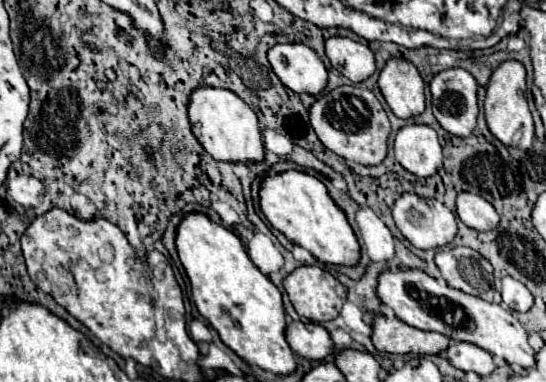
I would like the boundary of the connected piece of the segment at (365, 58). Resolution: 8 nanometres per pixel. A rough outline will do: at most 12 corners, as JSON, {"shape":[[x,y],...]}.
{"shape":[[344,36],[326,40],[332,68],[354,84],[376,70],[372,50]]}

